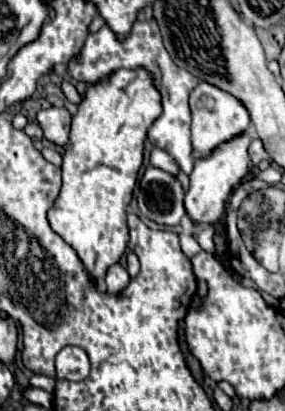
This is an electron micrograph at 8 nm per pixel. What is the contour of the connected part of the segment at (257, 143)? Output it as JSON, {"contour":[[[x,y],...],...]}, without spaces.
{"contour":[[[253,139],[253,141],[251,141],[251,145],[249,145],[249,157],[251,157],[253,165],[257,165],[257,163],[263,161],[263,159],[269,159],[269,155],[267,155],[261,139]]]}

